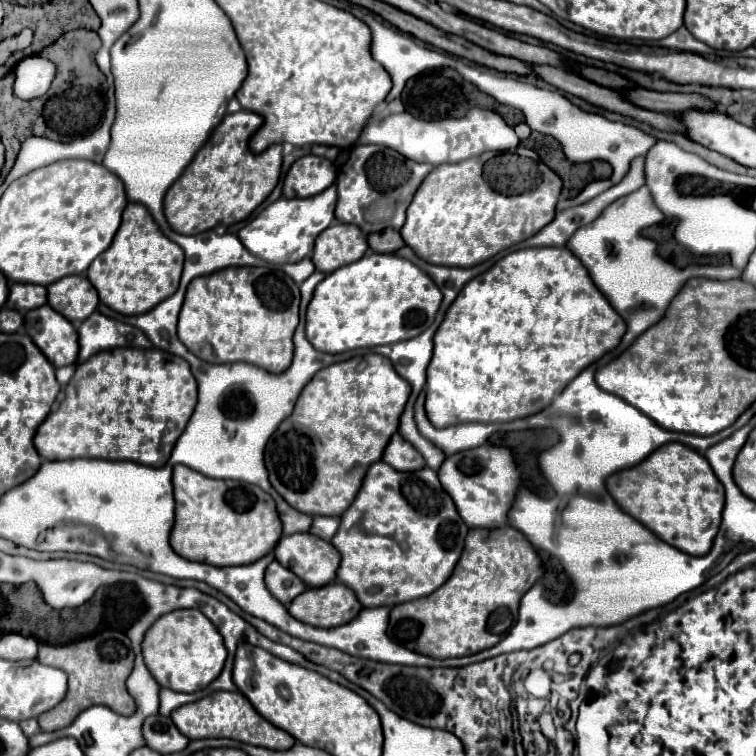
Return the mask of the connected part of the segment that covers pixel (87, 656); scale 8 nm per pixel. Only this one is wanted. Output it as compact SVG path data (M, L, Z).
M100 631L88 639L54 647L40 645L38 661L50 667L58 667L68 673L68 693L60 705L42 713L38 717L42 731L58 731L72 723L84 709L92 705L106 705L120 715L136 713L136 701L126 691L126 679L134 667L134 653L130 647L130 639L122 631Z

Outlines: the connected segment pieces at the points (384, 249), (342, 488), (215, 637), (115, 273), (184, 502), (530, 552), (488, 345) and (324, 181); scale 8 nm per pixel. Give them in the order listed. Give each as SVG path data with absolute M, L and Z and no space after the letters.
M384 229L384 231L368 235L368 245L376 253L394 253L396 249L404 247L406 243L396 229Z
M368 353L320 369L300 393L294 413L280 423L266 447L266 469L272 487L298 511L306 515L340 517L354 501L364 475L372 463L382 459L390 437L398 431L400 415L412 387L394 369L388 357Z
M180 609L160 617L146 631L142 653L144 663L154 675L154 679L162 687L180 693L194 693L208 687L220 675L228 655L218 629L198 609Z
M128 203L110 249L94 259L86 277L96 287L104 305L122 315L140 315L176 293L182 265L184 251L158 229L148 209L140 203Z
M186 465L174 467L176 523L170 535L172 549L190 561L214 567L246 565L274 551L282 537L282 523L272 497L258 485L244 481L210 479Z
M470 529L452 577L430 597L396 605L388 635L398 645L436 659L466 657L494 647L514 627L522 595L542 573L536 549L518 529Z
M530 247L530 249L514 251L514 253L506 255L504 259L500 259L494 267L490 267L480 277L474 277L460 291L460 297L456 297L456 301L446 311L446 317L444 317L442 325L438 327L438 331L434 335L434 355L432 355L432 361L428 365L428 383L426 383L426 413L428 413L428 419L436 427L450 427L450 425L470 423L470 421L504 423L504 421L534 415L534 413L546 409L552 403L552 399L558 393L562 393L562 389L580 371L584 371L588 365L596 363L604 353L608 353L614 347L618 347L618 343L624 337L624 333L626 333L624 319L612 309L612 305L608 305L606 297L596 289L596 285L588 277L588 271L574 257L574 253L570 249L566 249L566 247Z
M316 155L300 157L284 179L284 197L312 197L328 189L336 181L336 167L332 161Z

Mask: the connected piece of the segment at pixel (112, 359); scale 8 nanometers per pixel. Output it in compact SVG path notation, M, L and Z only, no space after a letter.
M112 349L92 355L86 363L76 367L74 377L64 389L66 397L60 407L48 415L38 427L34 445L44 459L126 459L150 467L164 467L170 459L176 439L182 435L190 415L196 407L196 379L190 365L160 349Z

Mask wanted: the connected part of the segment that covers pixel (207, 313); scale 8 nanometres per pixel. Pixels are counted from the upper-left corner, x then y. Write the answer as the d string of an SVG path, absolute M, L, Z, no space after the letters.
M228 267L212 275L194 279L188 285L186 299L178 319L178 337L202 361L208 363L244 361L272 373L282 373L284 369L288 369L294 357L292 335L298 325L298 305L300 305L298 285L286 273L270 267Z

